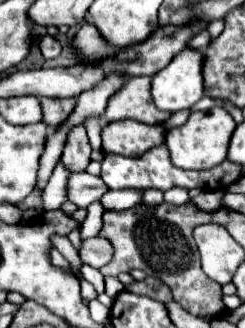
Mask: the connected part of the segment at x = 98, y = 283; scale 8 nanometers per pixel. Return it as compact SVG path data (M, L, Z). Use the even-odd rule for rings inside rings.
M84 264L84 266L80 268L80 272L82 272L82 278L86 278L86 280L96 288L98 294L104 292L104 276L100 274L100 270L96 270L96 268Z

